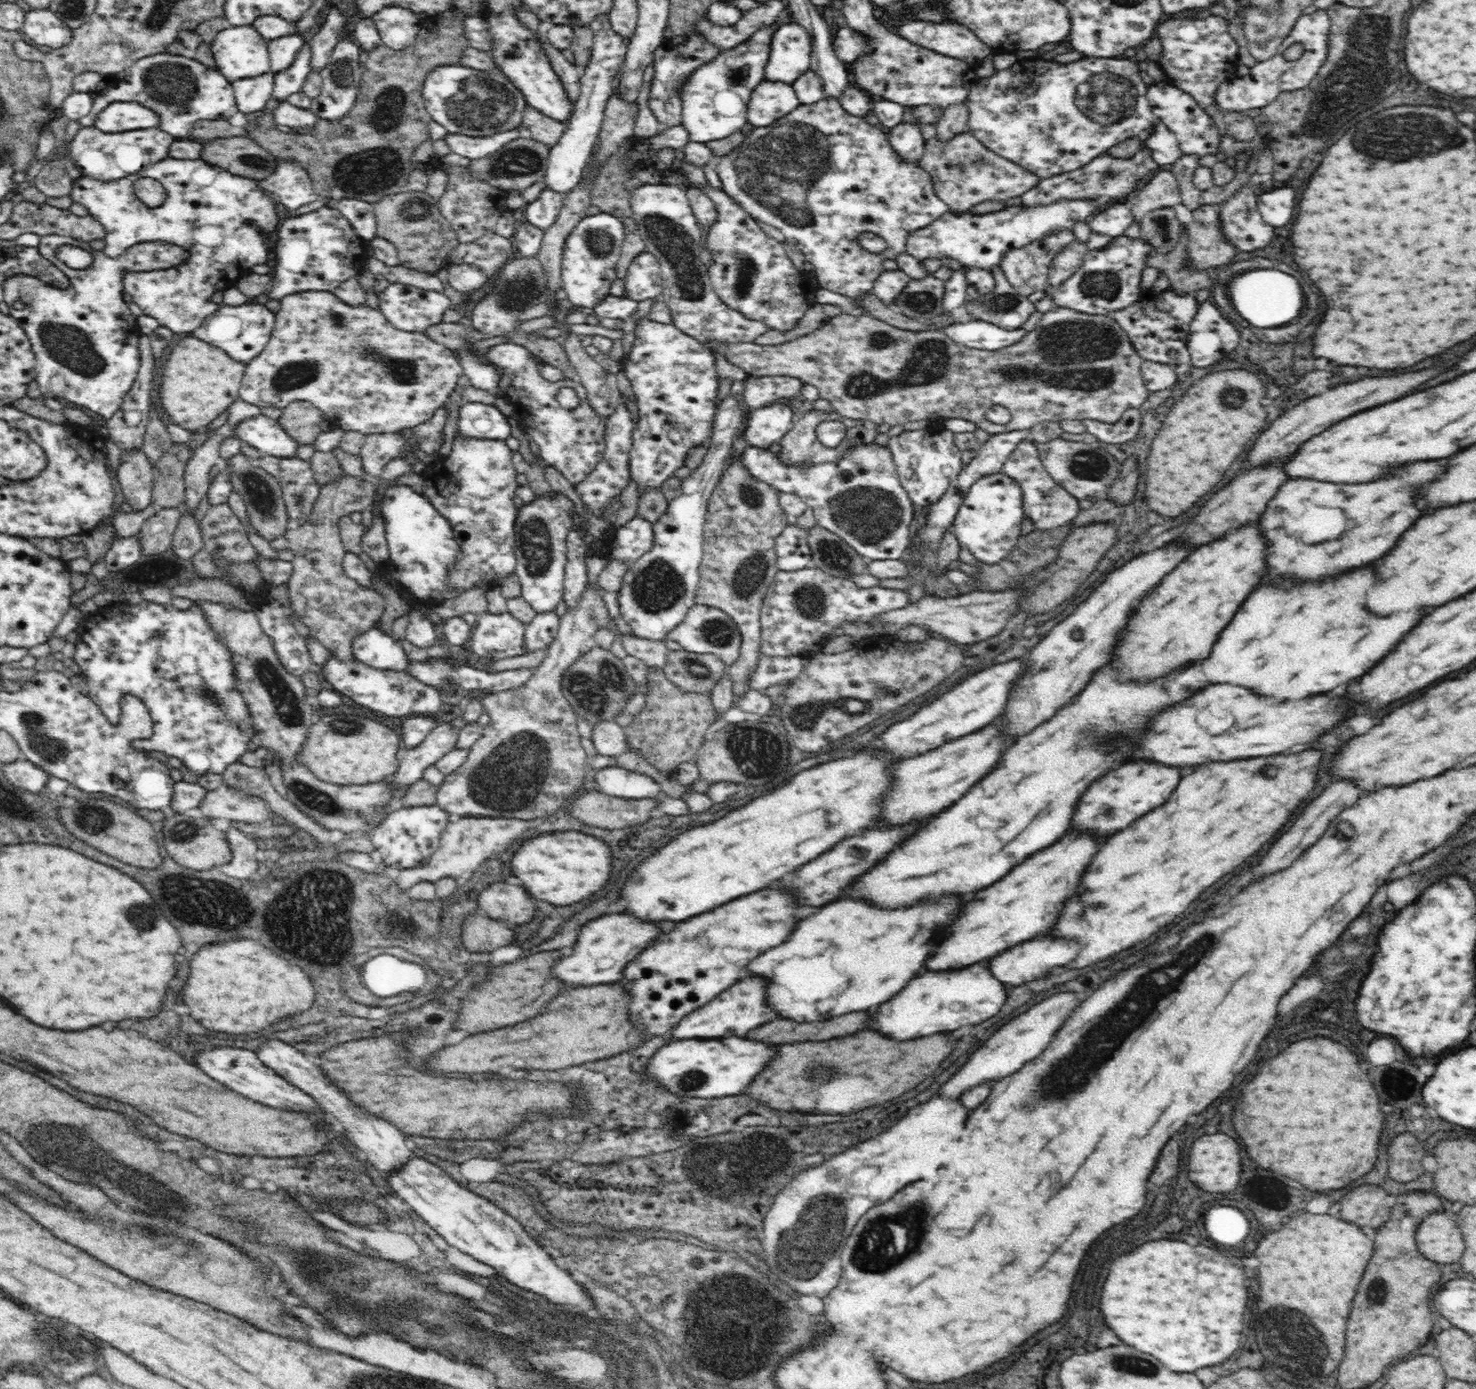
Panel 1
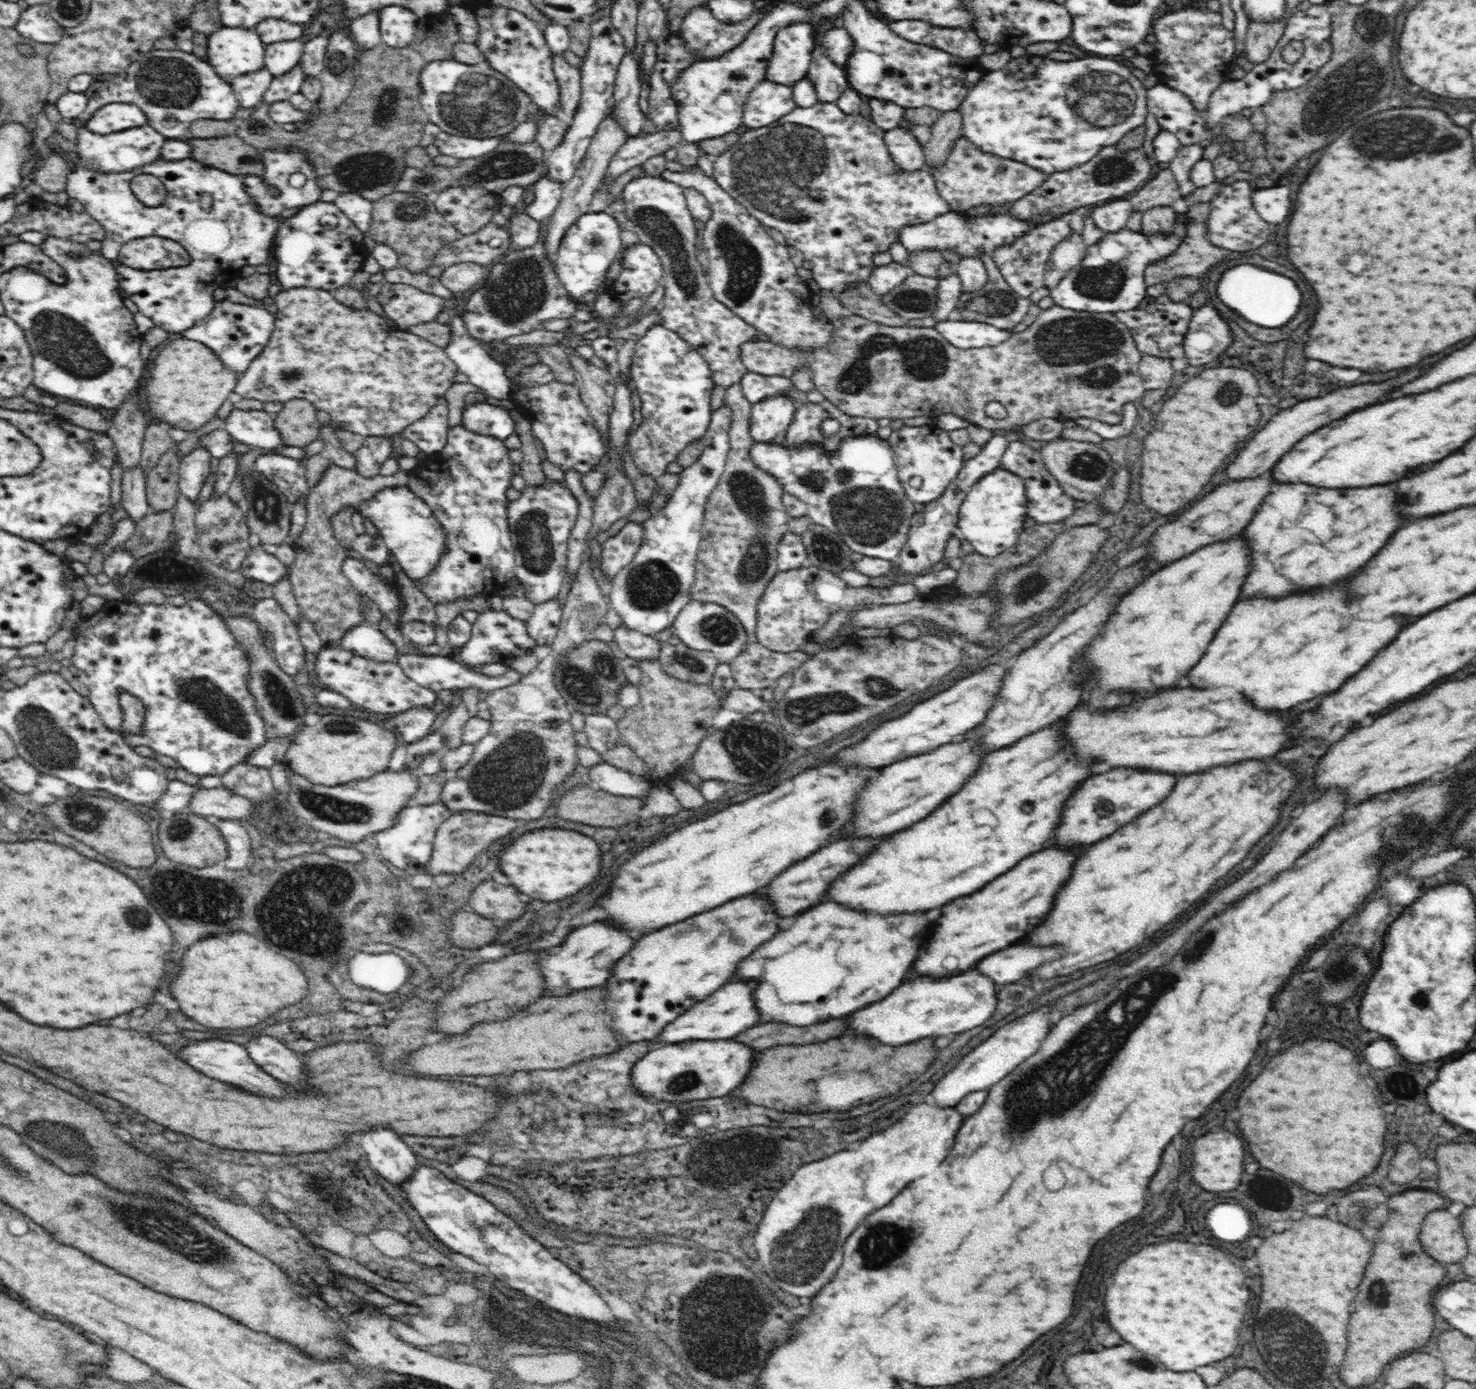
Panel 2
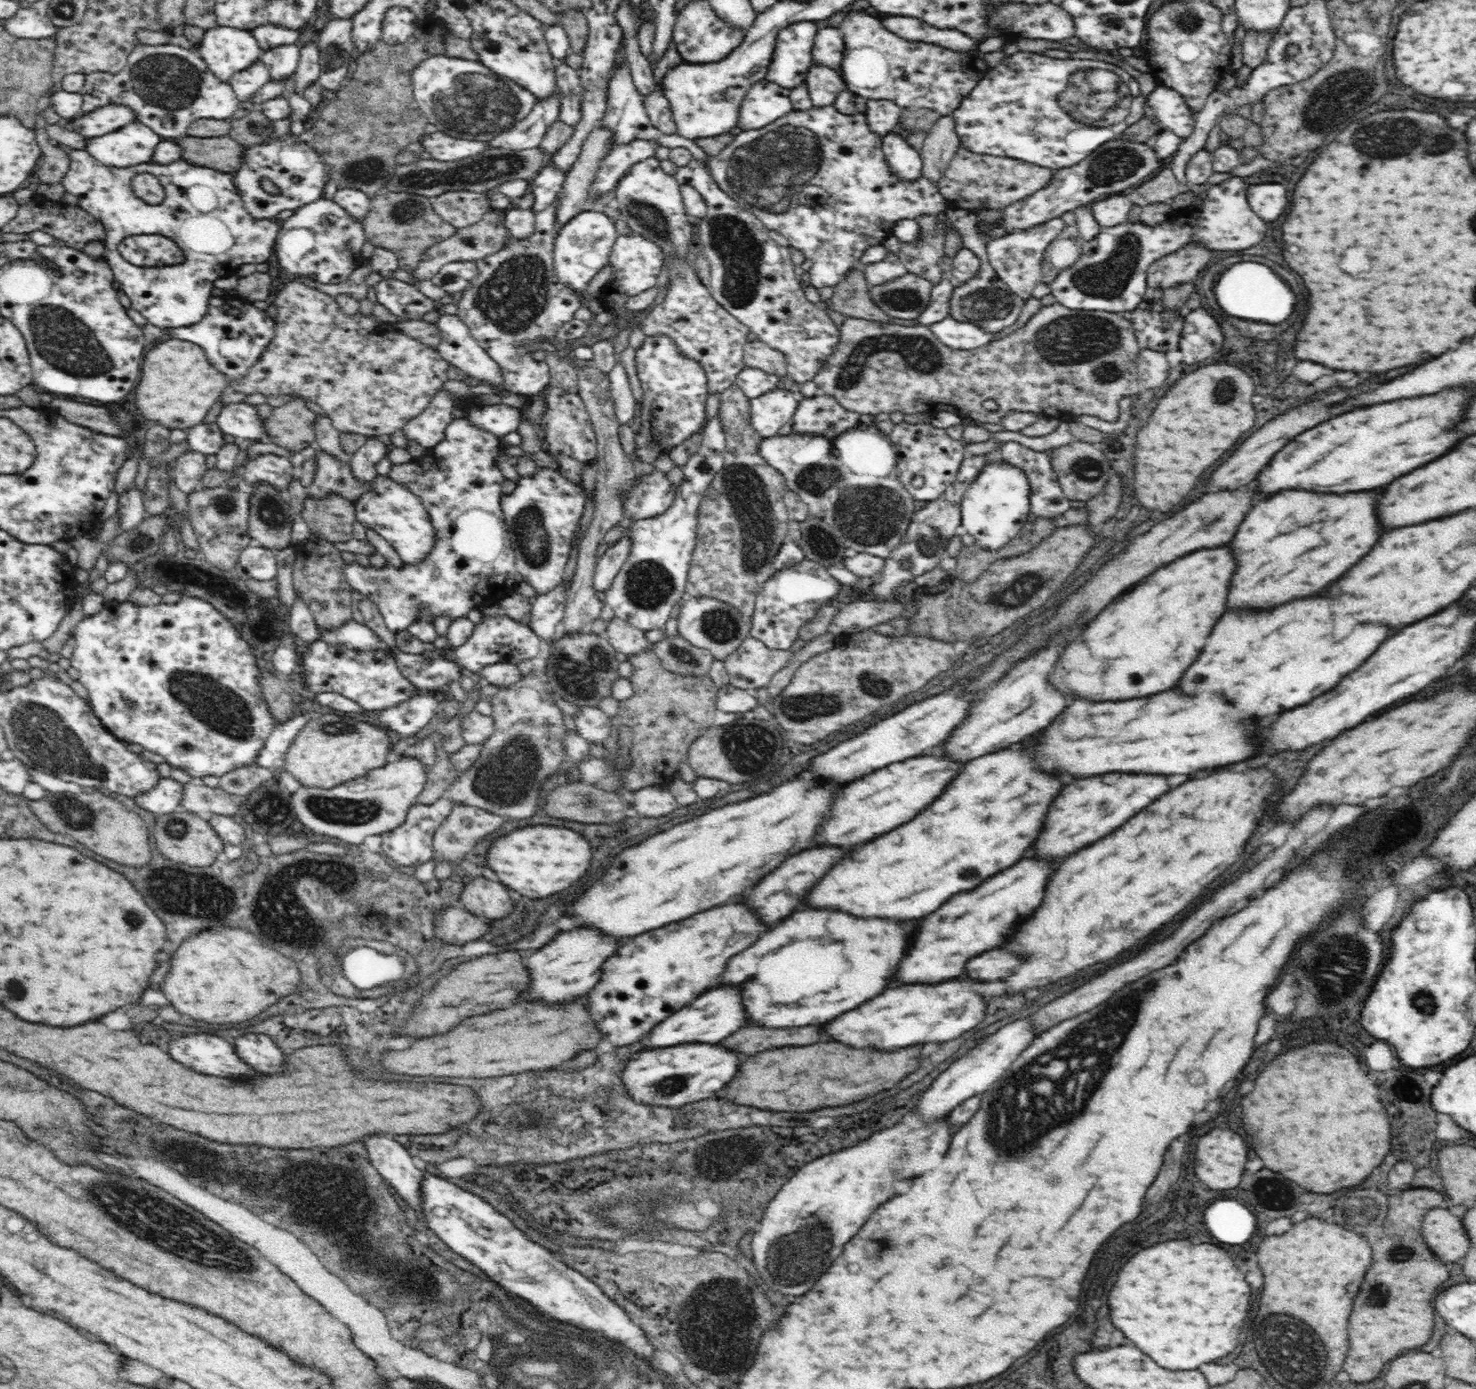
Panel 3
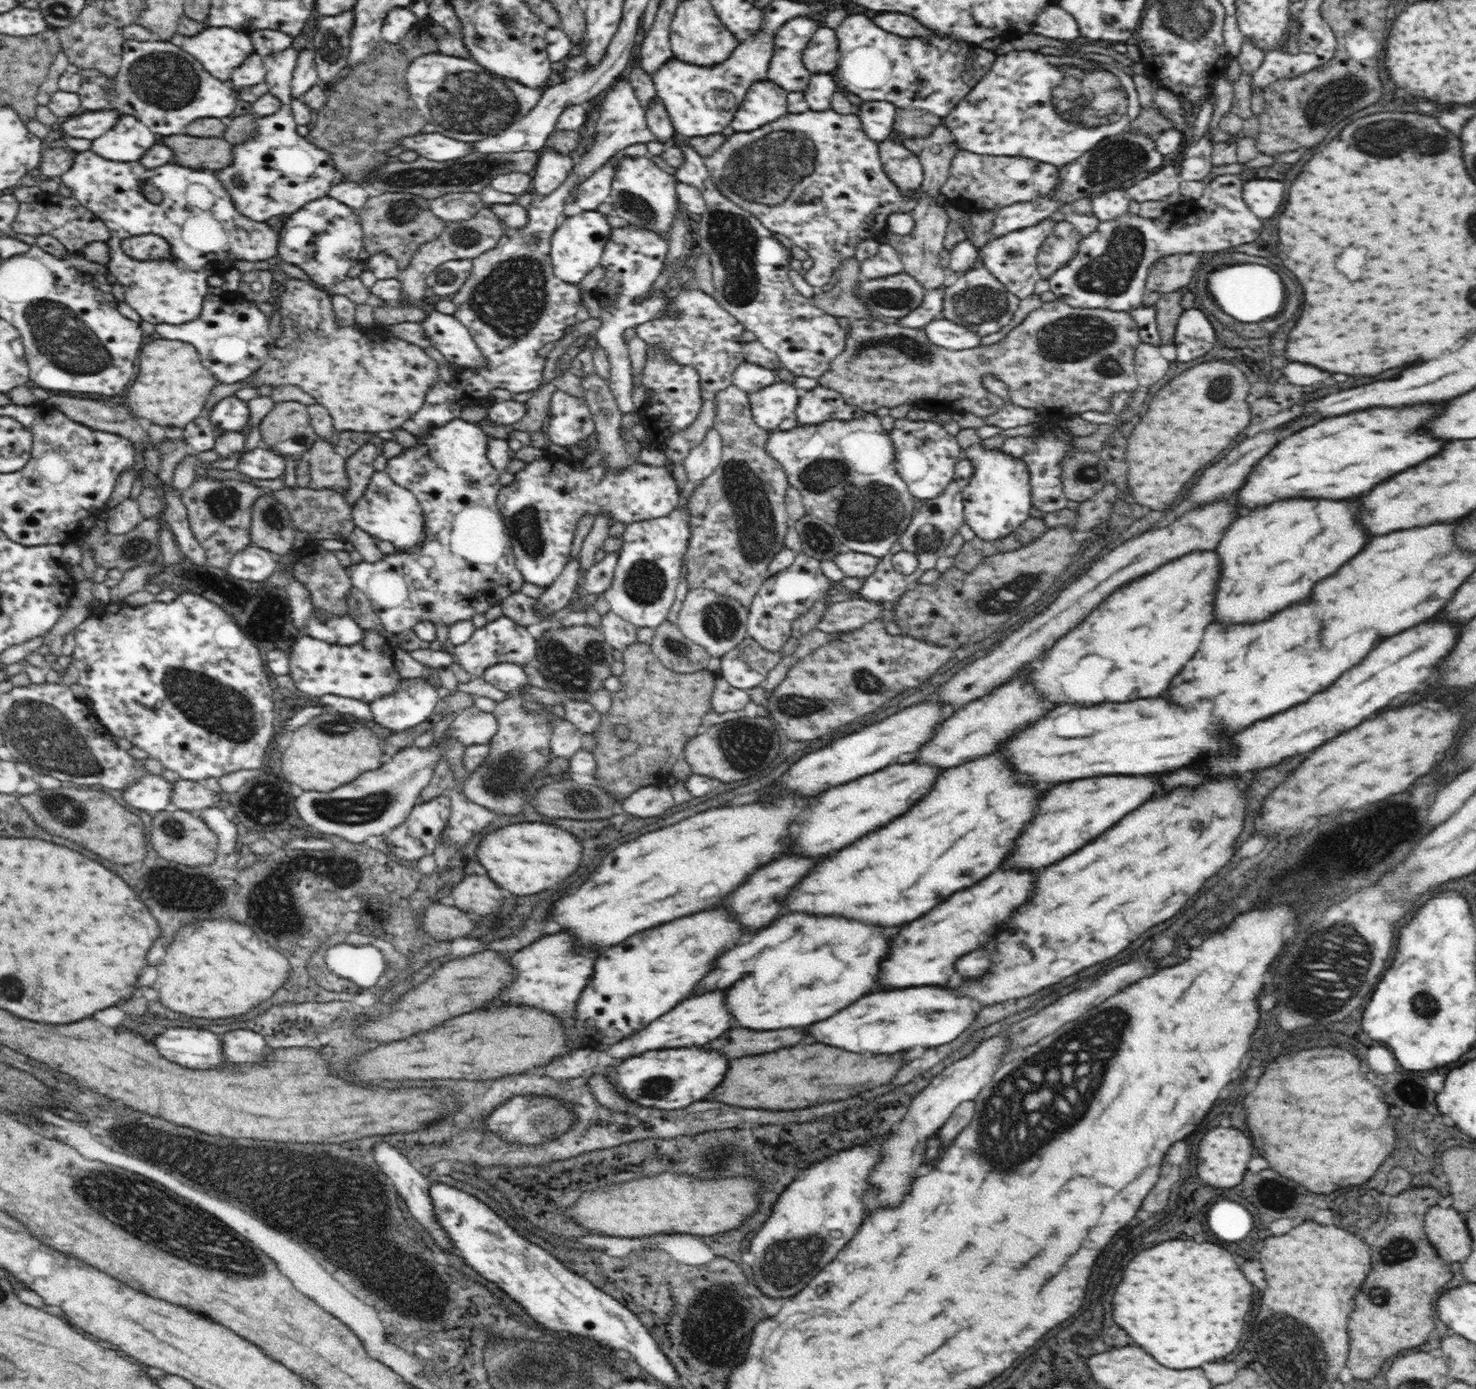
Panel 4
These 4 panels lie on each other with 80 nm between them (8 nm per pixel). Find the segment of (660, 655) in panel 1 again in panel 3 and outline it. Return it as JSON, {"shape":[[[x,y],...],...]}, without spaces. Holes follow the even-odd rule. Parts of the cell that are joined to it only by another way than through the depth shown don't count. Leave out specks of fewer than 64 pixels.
{"shape":[[[616,616],[613,617],[606,623],[605,636],[614,647],[615,652],[628,655],[636,654],[638,650],[642,652],[646,648],[651,648],[652,643],[644,637],[644,631],[618,619]]]}

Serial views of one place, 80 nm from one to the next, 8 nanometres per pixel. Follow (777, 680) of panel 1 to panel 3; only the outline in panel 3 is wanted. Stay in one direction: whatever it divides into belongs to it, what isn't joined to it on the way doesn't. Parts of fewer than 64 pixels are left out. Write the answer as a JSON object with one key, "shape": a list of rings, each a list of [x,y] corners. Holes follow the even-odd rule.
{"shape":[[[749,637],[722,661],[730,677],[730,685],[754,691],[766,686],[770,678],[792,658],[792,654],[790,649],[772,650],[761,640]]]}

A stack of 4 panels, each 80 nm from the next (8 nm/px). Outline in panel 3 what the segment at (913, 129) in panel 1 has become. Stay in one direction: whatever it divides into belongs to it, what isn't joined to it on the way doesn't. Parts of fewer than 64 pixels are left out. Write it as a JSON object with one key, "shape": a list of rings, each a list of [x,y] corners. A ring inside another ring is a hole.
{"shape":[[[887,134],[883,138],[881,150],[885,154],[885,161],[889,164],[890,170],[900,180],[914,181],[923,176],[921,155],[898,134]]]}

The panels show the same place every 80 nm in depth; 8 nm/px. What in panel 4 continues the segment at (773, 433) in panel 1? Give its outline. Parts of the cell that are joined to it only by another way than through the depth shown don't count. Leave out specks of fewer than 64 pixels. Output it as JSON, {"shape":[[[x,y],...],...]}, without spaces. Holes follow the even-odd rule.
{"shape":[[[776,381],[748,396],[753,419],[758,426],[773,432],[788,417],[794,417],[801,391],[792,382]]]}

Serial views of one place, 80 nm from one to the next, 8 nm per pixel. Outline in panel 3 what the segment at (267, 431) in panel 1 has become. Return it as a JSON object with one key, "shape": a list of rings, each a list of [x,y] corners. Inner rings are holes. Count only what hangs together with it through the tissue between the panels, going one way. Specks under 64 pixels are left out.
{"shape":[[[247,402],[226,403],[216,417],[216,424],[224,433],[246,440],[268,442],[265,426],[258,418],[254,406]]]}

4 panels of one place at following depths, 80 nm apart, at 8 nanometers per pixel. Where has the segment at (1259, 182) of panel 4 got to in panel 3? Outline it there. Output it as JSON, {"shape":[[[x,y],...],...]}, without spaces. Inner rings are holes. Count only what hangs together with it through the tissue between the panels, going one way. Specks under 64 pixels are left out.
{"shape":[[[1266,182],[1248,184],[1246,200],[1250,196],[1250,208],[1266,220],[1272,222],[1288,208],[1288,190],[1282,184],[1266,184]]]}

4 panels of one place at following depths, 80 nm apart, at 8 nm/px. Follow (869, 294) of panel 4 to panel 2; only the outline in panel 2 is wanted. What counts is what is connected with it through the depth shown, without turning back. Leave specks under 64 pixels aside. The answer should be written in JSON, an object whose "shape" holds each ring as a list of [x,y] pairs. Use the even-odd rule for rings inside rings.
{"shape":[[[912,274],[878,299],[905,319],[926,318],[936,310],[937,286],[938,278]]]}

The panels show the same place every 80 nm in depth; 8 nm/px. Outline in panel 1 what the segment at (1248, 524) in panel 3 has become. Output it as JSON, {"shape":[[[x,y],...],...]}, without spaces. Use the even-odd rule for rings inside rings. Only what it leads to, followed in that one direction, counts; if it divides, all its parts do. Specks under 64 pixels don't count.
{"shape":[[[1446,460],[1406,464],[1402,468],[1394,468],[1388,478],[1368,484],[1288,480],[1282,488],[1278,488],[1278,494],[1268,502],[1266,512],[1260,516],[1260,520],[1266,520],[1266,536],[1274,540],[1274,552],[1270,552],[1270,580],[1274,580],[1274,576],[1282,576],[1282,572],[1294,572],[1294,576],[1302,576],[1302,580],[1318,580],[1318,576],[1330,576],[1330,572],[1346,572],[1346,568],[1362,566],[1380,558],[1424,514],[1418,508],[1418,500],[1422,498],[1420,486],[1428,484],[1430,480],[1436,480],[1438,474],[1444,472],[1444,464]],[[1318,506],[1338,508],[1342,512],[1340,520],[1336,520],[1336,514],[1330,516],[1332,510],[1318,510]]]}

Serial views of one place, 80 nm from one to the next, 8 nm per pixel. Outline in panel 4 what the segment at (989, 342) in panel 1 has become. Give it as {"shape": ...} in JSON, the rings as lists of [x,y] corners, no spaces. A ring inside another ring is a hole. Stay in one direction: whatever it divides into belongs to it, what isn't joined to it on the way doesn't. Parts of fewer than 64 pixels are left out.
{"shape":[[[942,319],[931,320],[924,331],[932,344],[950,349],[951,351],[966,350],[980,346],[978,333],[965,325]]]}

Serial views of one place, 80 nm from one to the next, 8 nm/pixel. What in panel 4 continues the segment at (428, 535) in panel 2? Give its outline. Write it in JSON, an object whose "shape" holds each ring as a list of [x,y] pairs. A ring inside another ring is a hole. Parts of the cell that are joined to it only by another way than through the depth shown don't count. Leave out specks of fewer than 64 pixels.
{"shape":[[[374,471],[364,494],[352,507],[354,524],[380,542],[388,540],[401,550],[410,550],[418,542],[424,542],[424,515],[420,501],[413,492],[396,484],[384,471]]]}

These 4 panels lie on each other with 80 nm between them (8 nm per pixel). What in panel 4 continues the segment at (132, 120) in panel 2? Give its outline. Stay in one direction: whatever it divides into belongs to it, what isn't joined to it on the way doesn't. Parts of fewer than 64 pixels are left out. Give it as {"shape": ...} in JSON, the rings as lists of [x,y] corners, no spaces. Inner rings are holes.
{"shape":[[[100,109],[98,112],[91,111],[88,114],[68,117],[68,120],[64,120],[60,125],[62,130],[60,138],[64,140],[68,140],[68,137],[87,138],[94,141],[115,127],[120,122],[121,116],[116,109]]]}

